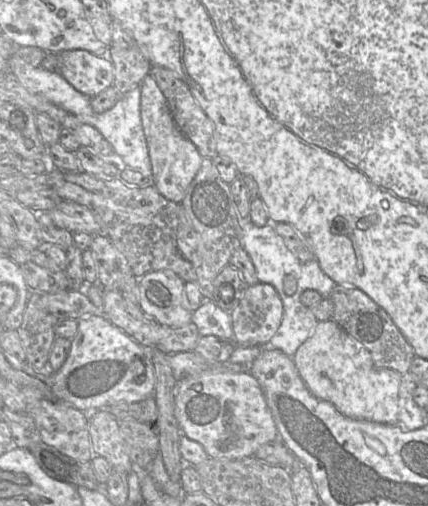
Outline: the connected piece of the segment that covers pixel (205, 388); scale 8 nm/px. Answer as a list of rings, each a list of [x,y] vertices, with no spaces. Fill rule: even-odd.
[[[211,367],[196,375],[178,380],[175,417],[182,434],[200,443],[211,458],[238,459],[254,456],[260,446],[279,439],[279,432],[262,388],[257,379],[248,371]]]

